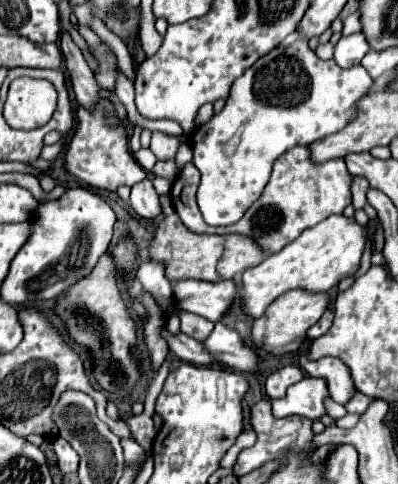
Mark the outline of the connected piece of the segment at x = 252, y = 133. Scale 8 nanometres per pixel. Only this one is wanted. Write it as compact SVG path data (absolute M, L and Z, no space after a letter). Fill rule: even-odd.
M299 38L291 46L277 46L269 54L261 56L253 66L249 66L231 86L229 98L219 114L215 114L207 124L195 128L191 134L193 164L201 172L197 204L207 224L211 226L229 226L247 212L247 208L261 196L265 184L269 182L273 162L287 152L289 148L301 144L313 144L349 124L357 116L357 100L371 92L373 80L361 64L355 68L341 68L337 62L321 60L307 44L305 38Z

